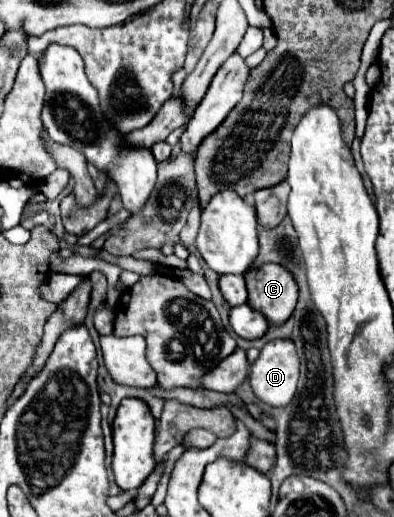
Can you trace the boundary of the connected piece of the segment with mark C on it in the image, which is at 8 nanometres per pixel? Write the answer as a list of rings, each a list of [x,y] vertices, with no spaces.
[[[262,264],[246,272],[248,306],[262,312],[270,324],[284,324],[294,312],[298,284],[290,270],[278,264]]]

